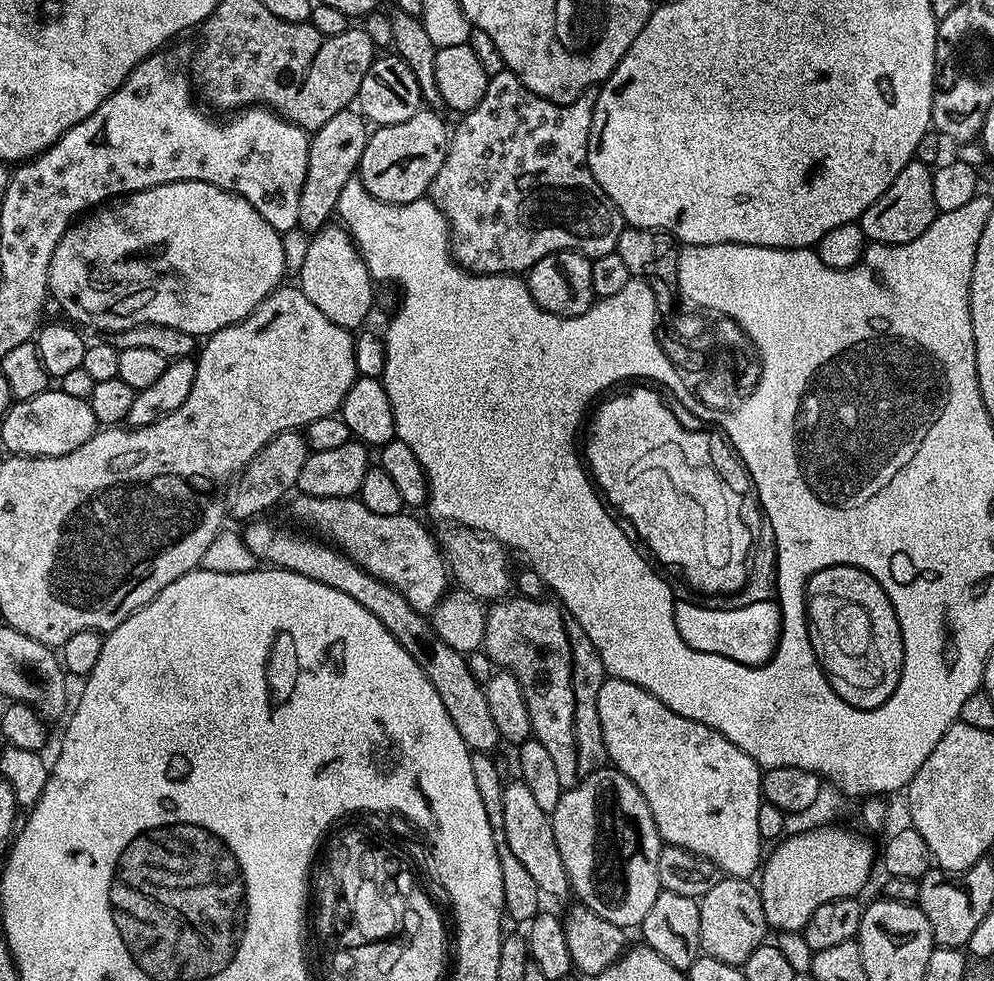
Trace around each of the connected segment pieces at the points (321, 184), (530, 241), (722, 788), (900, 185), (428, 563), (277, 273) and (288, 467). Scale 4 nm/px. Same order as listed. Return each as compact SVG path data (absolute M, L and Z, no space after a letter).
M356 110L334 114L334 118L326 122L326 126L311 133L308 141L306 182L302 182L302 198L298 202L299 231L315 234L331 221L328 219L333 219L338 206L338 194L342 194L342 186L346 186L346 182L357 175L362 150L366 150L369 135L369 125Z
M502 71L488 78L486 94L482 94L482 102L474 106L474 110L463 113L460 120L450 132L448 142L448 156L442 162L442 170L434 178L430 189L430 198L434 206L442 210L444 217L448 219L450 239L452 242L452 258L460 267L472 272L476 276L502 276L505 274L524 274L542 258L546 258L552 252L577 252L589 258L595 258L602 254L610 254L616 251L618 234L626 227L624 215L606 198L602 186L594 182L594 174L588 169L588 139L590 138L590 122L594 114L594 102L596 101L596 88L588 88L579 98L569 104L555 104L538 94L534 94L523 84L515 74L510 71Z
M605 678L598 690L596 705L598 706L598 722L602 726L602 738L607 759L610 761L611 767L626 774L626 778L630 778L630 782L634 782L634 786L638 786L638 790L642 790L642 798L646 798L646 806L650 806L650 814L654 814L654 826L658 826L661 841L664 844L673 844L679 848L690 850L702 858L710 858L710 862L714 862L720 867L721 873L727 874L729 877L751 877L753 875L751 872L755 873L762 864L762 852L760 856L762 841L758 834L758 810L762 803L760 795L762 770L760 767L749 756L742 754L742 750L738 750L738 746L734 746L734 742L722 738L722 734L710 730L710 726L706 726L702 722L694 722L690 718L682 718L678 714L674 714L674 710L670 710L670 706L662 706L662 702L658 702L658 698L654 698L654 694L642 690L642 686L634 686L634 682L626 682L622 678Z
M913 158L890 182L890 186L868 207L859 218L859 225L864 231L865 241L873 244L905 244L914 242L930 222L938 215L934 202L933 169L918 159Z
M297 495L296 501L292 504L292 512L304 524L313 524L317 528L317 533L323 534L335 547L339 548L341 552L345 552L347 556L354 561L358 566L362 566L370 574L374 574L374 578L378 578L382 582L386 582L394 590L398 590L402 594L402 598L406 598L406 602L410 602L410 606L414 606L414 610L425 614L431 614L438 606L438 602L444 597L444 593L450 588L450 573L448 566L444 562L444 554L440 550L437 537L431 536L414 517L408 516L412 514L401 514L399 516L391 516L390 514L374 514L374 510L366 510L366 506L356 496L343 496L342 498L318 498L317 496L302 496Z
M183 180L182 182L170 182L162 186L154 186L147 188L141 192L130 192L119 198L113 199L111 202L105 203L103 206L97 207L95 210L89 211L83 218L77 219L71 228L66 230L66 234L58 242L58 246L54 246L54 254L50 258L50 274L48 275L48 290L51 299L56 300L56 304L65 312L67 319L73 325L79 326L81 329L93 328L96 332L108 332L107 334L115 334L117 332L125 332L134 326L142 326L143 324L157 324L158 326L174 326L174 330L186 330L186 334L197 338L207 338L213 336L218 330L222 330L231 324L242 322L251 312L258 307L266 297L276 291L285 283L284 271L288 268L288 256L284 253L285 237L274 230L274 226L270 226L270 222L266 222L266 218L262 218L262 214L258 214L258 210L254 210L254 206L250 206L250 202L246 202L246 198L242 198L233 192L222 190L218 186L214 186L210 182L198 182L197 180Z
M293 430L290 432L283 432L278 434L274 439L265 446L262 451L244 467L243 472L239 473L238 479L235 481L234 489L236 493L233 494L232 500L230 496L230 516L239 522L247 522L253 518L259 517L267 508L272 508L288 491L293 491L298 482L298 474L302 474L302 466L306 466L306 458L308 457L310 449L307 439L299 431Z

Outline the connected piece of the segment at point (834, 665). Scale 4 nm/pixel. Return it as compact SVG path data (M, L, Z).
M844 565L820 568L804 585L805 608L808 614L808 641L831 688L856 709L876 709L888 701L901 680L904 665L904 643L897 614L886 592L864 569Z

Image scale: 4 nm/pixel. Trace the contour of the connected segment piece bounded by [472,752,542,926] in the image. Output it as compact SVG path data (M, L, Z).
M473 752L474 782L478 785L478 794L482 794L482 806L486 806L486 818L490 818L490 834L494 834L494 850L498 850L498 862L502 866L502 898L504 899L504 915L510 921L517 920L521 926L527 925L536 913L541 911L542 893L538 882L526 871L526 866L514 858L510 846L506 846L506 826L502 823L502 794L505 777L500 777L500 768L492 761L493 757L486 752Z

